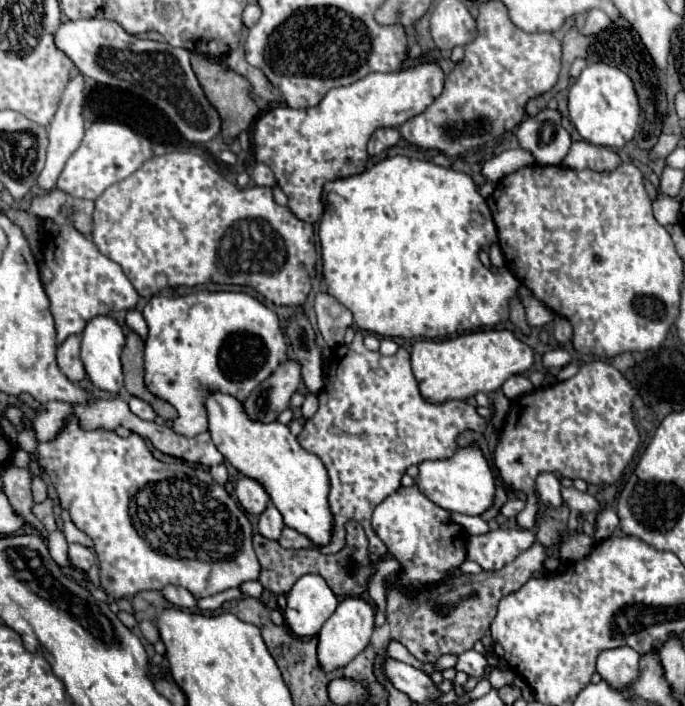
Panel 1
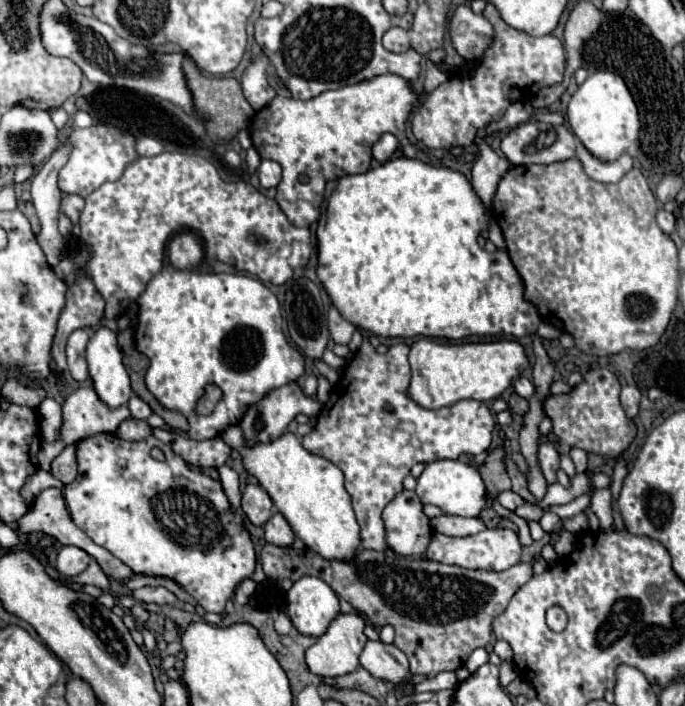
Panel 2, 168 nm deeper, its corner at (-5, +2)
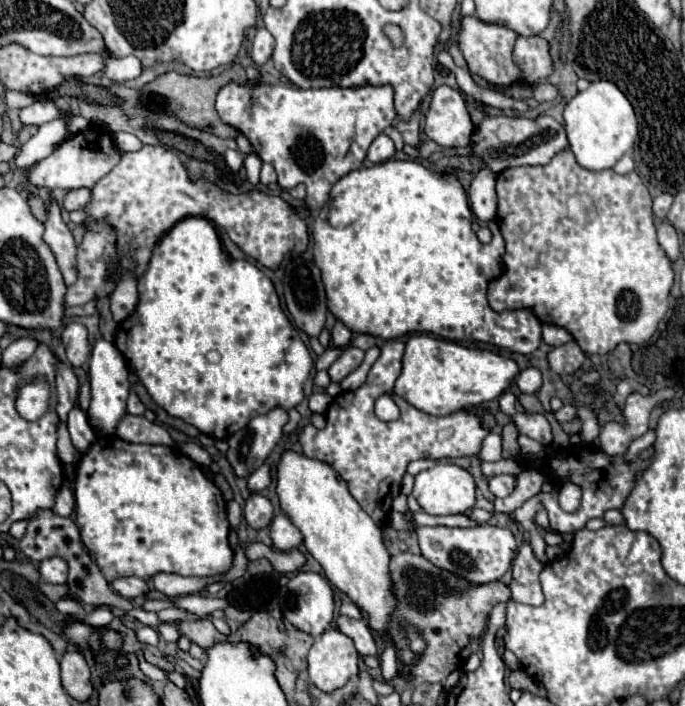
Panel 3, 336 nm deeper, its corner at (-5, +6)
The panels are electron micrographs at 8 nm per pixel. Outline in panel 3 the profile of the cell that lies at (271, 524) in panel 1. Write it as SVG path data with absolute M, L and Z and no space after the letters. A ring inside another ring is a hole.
M287 515L275 517L269 525L269 531L271 531L273 545L279 551L291 551L303 543L301 531L291 523L291 519Z

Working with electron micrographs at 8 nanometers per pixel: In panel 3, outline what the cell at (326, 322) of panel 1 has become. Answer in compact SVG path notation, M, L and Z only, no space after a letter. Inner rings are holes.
M337 321L333 331L331 331L331 341L333 341L335 347L347 347L351 343L351 335L353 333L341 321Z

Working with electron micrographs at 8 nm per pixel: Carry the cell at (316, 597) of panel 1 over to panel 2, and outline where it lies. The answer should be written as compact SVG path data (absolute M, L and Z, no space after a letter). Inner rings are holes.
M301 577L287 591L287 615L299 633L321 637L339 615L339 597L323 579Z

